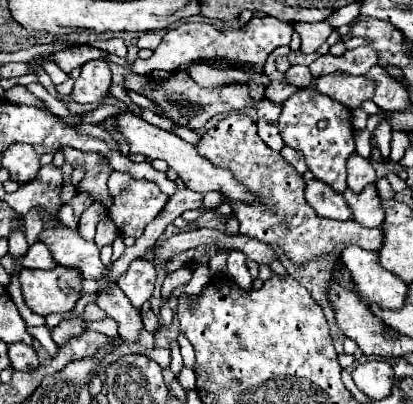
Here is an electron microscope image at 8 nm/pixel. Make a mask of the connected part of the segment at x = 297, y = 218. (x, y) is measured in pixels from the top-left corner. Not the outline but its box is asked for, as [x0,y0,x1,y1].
[195,113,381,265]

